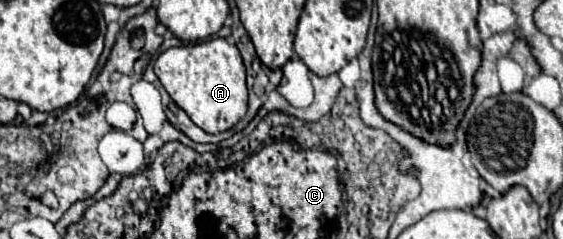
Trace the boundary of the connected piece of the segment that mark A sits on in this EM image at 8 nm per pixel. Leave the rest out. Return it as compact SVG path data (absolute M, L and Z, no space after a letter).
M209 38L205 42L165 50L155 62L155 74L173 102L205 132L217 134L229 130L247 112L245 66L237 46L225 38Z

